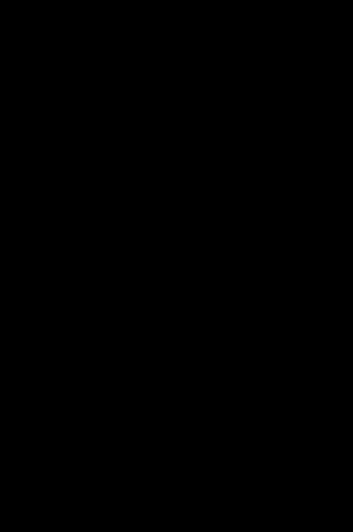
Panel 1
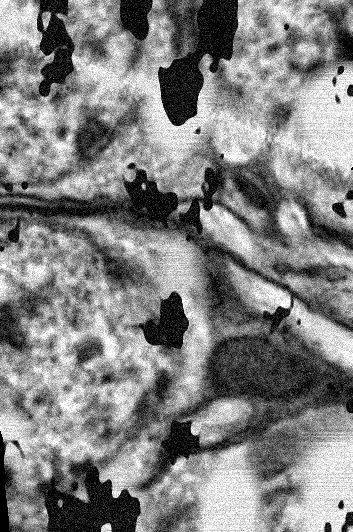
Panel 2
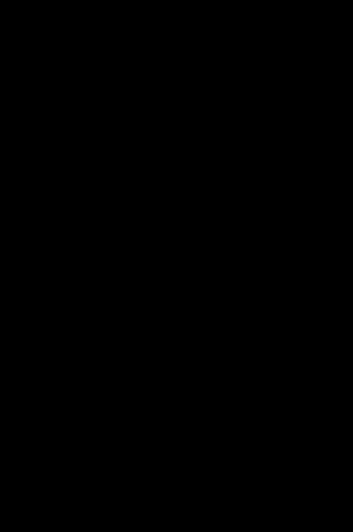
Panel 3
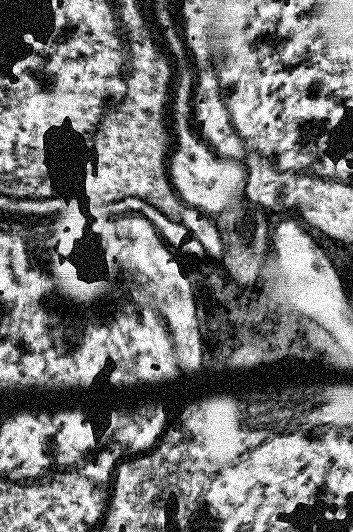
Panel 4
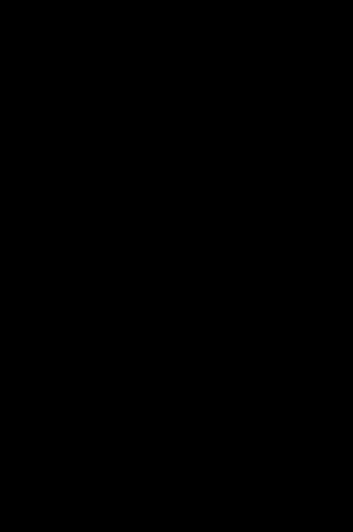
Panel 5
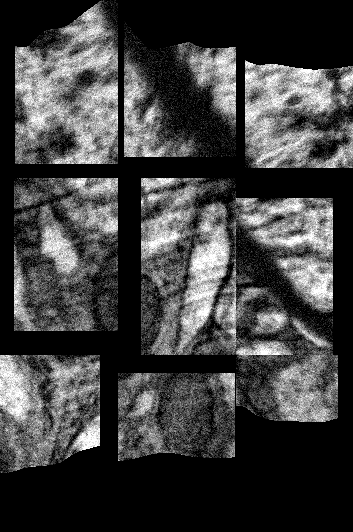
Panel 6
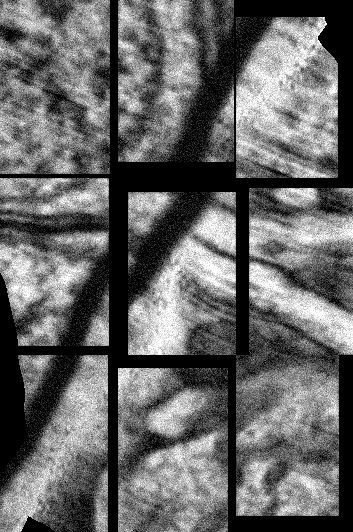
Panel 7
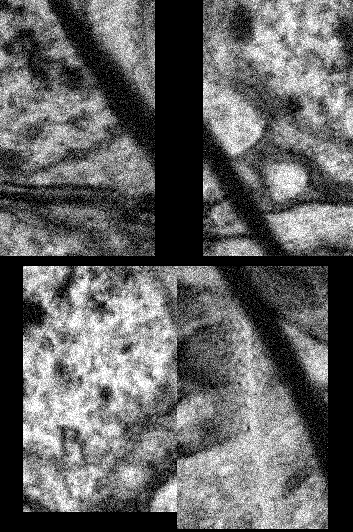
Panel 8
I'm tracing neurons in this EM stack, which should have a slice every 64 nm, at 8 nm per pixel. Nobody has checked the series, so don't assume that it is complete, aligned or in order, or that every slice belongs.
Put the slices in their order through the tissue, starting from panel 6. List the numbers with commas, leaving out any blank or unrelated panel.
6, 8, 7, 2, 4

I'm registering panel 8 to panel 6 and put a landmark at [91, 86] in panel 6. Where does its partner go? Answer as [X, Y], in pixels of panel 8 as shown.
[67, 366]

